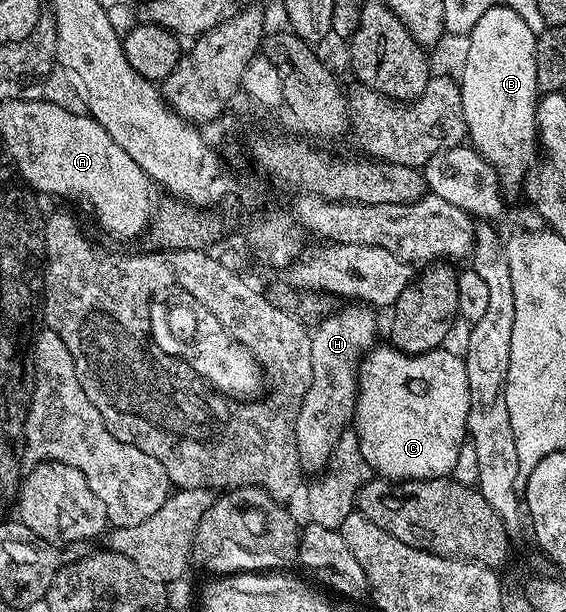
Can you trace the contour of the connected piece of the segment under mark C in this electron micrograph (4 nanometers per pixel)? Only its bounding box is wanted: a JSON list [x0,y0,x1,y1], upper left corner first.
[354,346,470,482]

